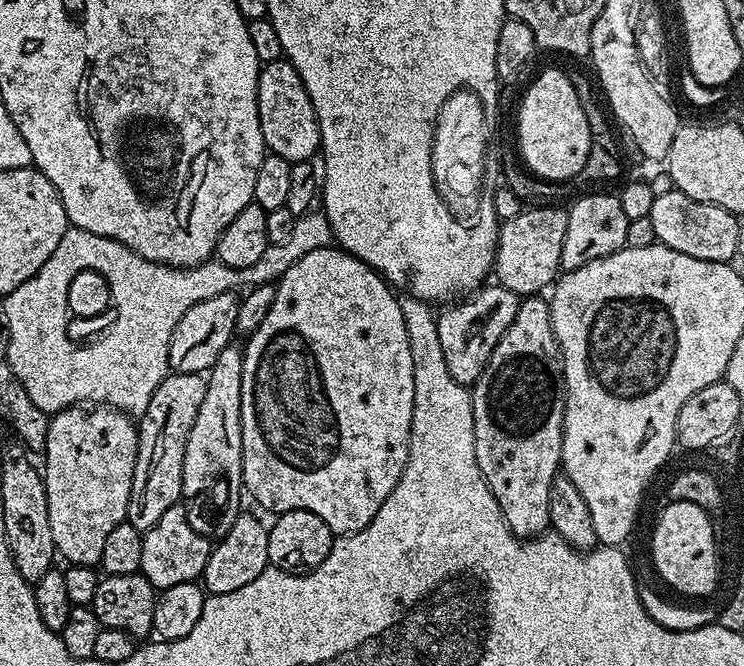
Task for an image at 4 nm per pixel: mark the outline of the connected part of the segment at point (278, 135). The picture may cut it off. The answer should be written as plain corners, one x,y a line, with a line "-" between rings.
288,59
270,61
261,67
256,101
264,147
271,155
281,156
290,162
311,160
317,155
320,147
318,118
298,70
294,70

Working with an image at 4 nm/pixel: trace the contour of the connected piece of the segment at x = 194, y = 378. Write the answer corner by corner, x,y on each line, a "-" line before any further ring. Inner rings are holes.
172,372
164,377
158,390
154,390
150,406
146,406
143,416
139,417
134,482
130,486
126,522
142,534
152,528
170,506
181,503
186,438
190,438
190,426
194,426
194,418
198,418
198,406
202,406
205,394
206,379
201,373

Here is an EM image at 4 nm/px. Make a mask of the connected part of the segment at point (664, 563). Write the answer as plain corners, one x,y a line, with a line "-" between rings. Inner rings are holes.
674,501
664,506
652,532
652,560
657,574
684,596
711,597
718,583
718,553
711,518
694,502

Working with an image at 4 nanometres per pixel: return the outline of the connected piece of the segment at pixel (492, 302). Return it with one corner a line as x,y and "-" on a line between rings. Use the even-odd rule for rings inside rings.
488,282
468,293
467,296
449,303
448,308
436,317
438,339
442,341
442,355
446,357
446,370
454,378
454,382
465,386
475,384
476,379
486,370
486,362
490,362
490,354
494,354
494,346
514,322
514,314
518,314
521,297
506,290
499,282

